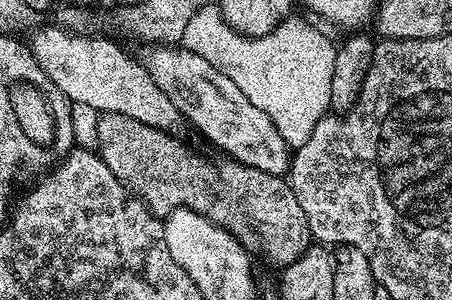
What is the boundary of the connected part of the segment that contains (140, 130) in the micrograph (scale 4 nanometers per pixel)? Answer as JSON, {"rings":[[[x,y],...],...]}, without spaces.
{"rings":[[[101,113],[99,114],[99,133],[97,134],[97,147],[102,161],[107,165],[107,169],[111,169],[111,173],[115,173],[115,177],[119,177],[119,181],[125,187],[129,188],[134,195],[138,195],[143,202],[151,209],[151,213],[158,217],[164,217],[175,209],[186,207],[195,213],[199,213],[203,217],[207,217],[211,222],[217,224],[218,227],[223,227],[230,231],[232,235],[237,236],[242,241],[249,241],[249,238],[254,235],[257,238],[257,247],[270,259],[273,263],[278,263],[278,268],[284,269],[287,265],[291,265],[298,257],[311,246],[311,236],[309,234],[309,226],[307,225],[307,213],[303,213],[303,205],[299,205],[299,197],[295,197],[292,186],[282,176],[265,173],[263,169],[255,169],[248,167],[243,163],[237,163],[233,158],[226,158],[226,163],[221,163],[216,167],[213,163],[208,163],[201,155],[196,155],[191,148],[185,143],[180,143],[177,140],[176,134],[160,131],[151,125],[145,125],[143,121],[135,121],[135,117],[123,117],[123,113]]]}

